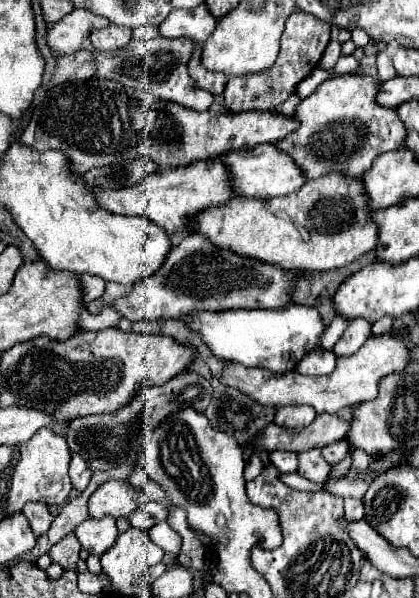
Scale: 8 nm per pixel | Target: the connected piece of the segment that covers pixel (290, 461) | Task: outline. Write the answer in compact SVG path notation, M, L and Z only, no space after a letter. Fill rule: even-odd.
M271 451L269 459L283 473L295 473L297 471L297 453L293 453L293 451Z

